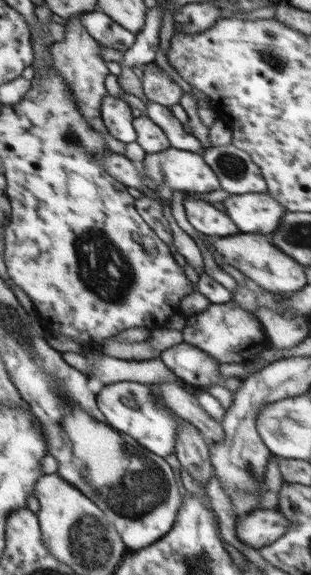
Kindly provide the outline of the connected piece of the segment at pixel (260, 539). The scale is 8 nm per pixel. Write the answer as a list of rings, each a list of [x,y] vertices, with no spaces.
[[[277,507],[257,508],[236,523],[236,536],[245,545],[259,550],[279,539],[289,524],[290,521]]]

